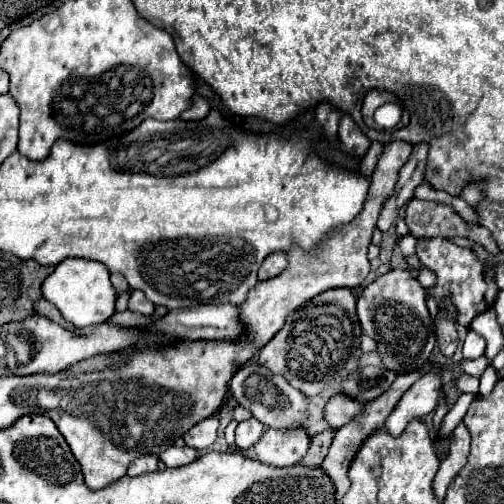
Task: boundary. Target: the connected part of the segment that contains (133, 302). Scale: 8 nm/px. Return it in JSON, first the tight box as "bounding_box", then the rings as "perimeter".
{"bounding_box":[127,290,155,316],"perimeter":[[[133,290],[131,296],[129,296],[129,304],[127,304],[127,308],[129,308],[131,312],[139,312],[139,314],[149,316],[149,314],[153,314],[153,308],[155,308],[155,306],[151,306],[151,302],[143,296],[143,292]]]}

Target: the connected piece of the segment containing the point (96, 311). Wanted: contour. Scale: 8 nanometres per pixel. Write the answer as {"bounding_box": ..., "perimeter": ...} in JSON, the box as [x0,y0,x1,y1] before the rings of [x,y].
{"bounding_box":[41,258,115,328],"perimeter":[[[67,258],[55,266],[55,272],[45,278],[41,294],[51,304],[55,304],[67,322],[75,324],[77,328],[103,324],[115,312],[115,290],[109,282],[107,268],[101,262],[87,258]]]}

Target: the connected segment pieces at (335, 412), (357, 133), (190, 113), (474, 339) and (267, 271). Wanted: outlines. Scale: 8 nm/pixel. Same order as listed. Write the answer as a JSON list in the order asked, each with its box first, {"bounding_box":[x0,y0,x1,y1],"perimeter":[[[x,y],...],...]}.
[{"bounding_box":[325,394,367,428],"perimeter":[[[335,394],[325,408],[325,420],[331,424],[331,428],[341,428],[343,424],[349,424],[353,420],[357,420],[363,410],[365,410],[367,402],[359,402],[357,398],[351,396],[343,396],[343,394]]]},{"bounding_box":[339,114,371,156],"perimeter":[[[349,114],[341,116],[339,122],[339,138],[343,144],[343,150],[353,154],[353,156],[365,156],[371,140],[359,130],[359,126],[353,122],[353,118]]]},{"bounding_box":[181,96,209,120],"perimeter":[[[193,96],[191,106],[181,114],[181,120],[201,120],[205,118],[209,112],[209,102],[203,96]]]},{"bounding_box":[463,330,485,360],"perimeter":[[[469,330],[467,338],[463,342],[463,358],[465,360],[477,360],[483,356],[483,350],[485,350],[485,340],[479,334]]]},{"bounding_box":[259,252,287,280],"perimeter":[[[275,252],[271,254],[259,268],[259,280],[269,280],[279,276],[287,268],[287,254],[285,252]]]}]

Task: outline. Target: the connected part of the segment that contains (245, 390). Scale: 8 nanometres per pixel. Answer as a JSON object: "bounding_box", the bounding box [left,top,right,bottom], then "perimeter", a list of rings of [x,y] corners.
{"bounding_box":[231,364,309,430],"perimeter":[[[245,364],[231,380],[231,392],[233,398],[243,404],[245,408],[249,408],[253,412],[253,416],[269,426],[269,428],[277,428],[277,430],[309,430],[307,424],[307,400],[305,396],[295,390],[287,380],[283,380],[281,376],[271,376],[261,364]]]}

